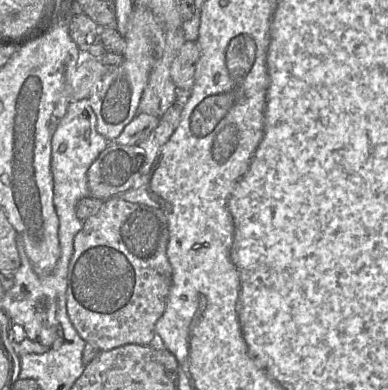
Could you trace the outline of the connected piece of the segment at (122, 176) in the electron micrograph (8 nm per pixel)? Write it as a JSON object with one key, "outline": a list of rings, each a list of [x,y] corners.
{"outline":[[[108,142],[108,146],[92,162],[87,171],[89,196],[77,203],[76,215],[84,221],[98,213],[104,201],[110,197],[121,195],[132,189],[139,188],[137,182],[141,178],[141,167],[145,162],[145,151],[139,145],[120,145]]]}

